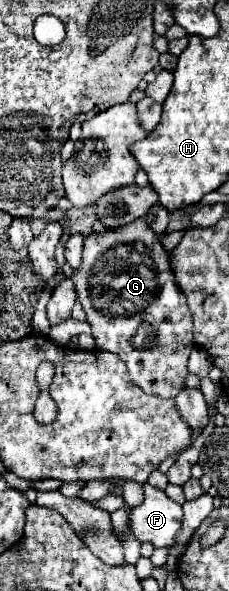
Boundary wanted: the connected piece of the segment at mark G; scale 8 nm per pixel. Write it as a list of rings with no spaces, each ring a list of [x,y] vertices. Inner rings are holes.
[[[139,218],[113,232],[87,234],[81,266],[71,280],[91,324],[95,346],[121,356],[131,380],[143,392],[175,398],[187,376],[193,318],[181,288],[175,284],[169,256],[147,222]]]

